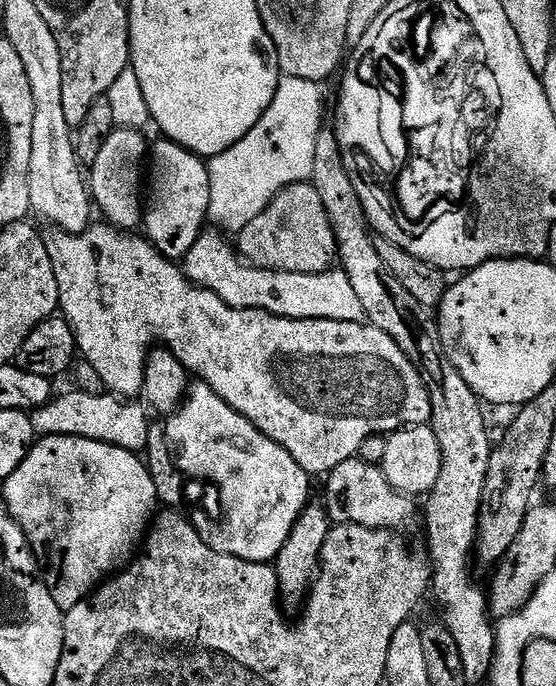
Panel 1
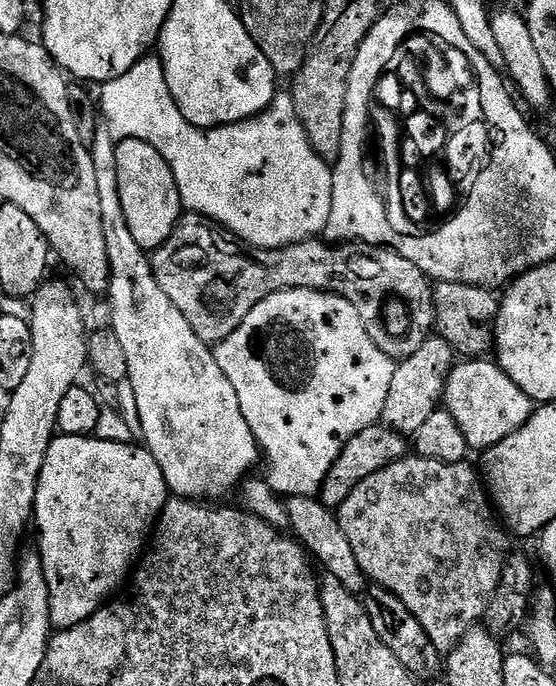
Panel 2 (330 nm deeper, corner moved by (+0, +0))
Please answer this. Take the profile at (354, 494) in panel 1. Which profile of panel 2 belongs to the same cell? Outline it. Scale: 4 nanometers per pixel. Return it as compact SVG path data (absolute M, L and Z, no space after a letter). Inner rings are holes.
M409 454L402 460L387 464L382 470L378 470L378 474L372 474L370 478L366 478L352 491L350 498L346 498L346 502L342 502L342 506L338 510L338 519L342 530L346 534L347 541L350 542L350 550L354 550L354 558L358 558L358 566L364 571L365 577L373 585L392 592L400 599L402 606L406 606L406 610L418 620L422 630L428 635L429 645L441 654L451 652L471 628L477 627L485 619L488 603L495 596L499 580L502 578L503 568L510 557L510 549L508 550L509 537L494 515L490 497L482 483L481 473L477 469L475 472L470 464L468 462L447 464L446 462L438 462L430 458Z

